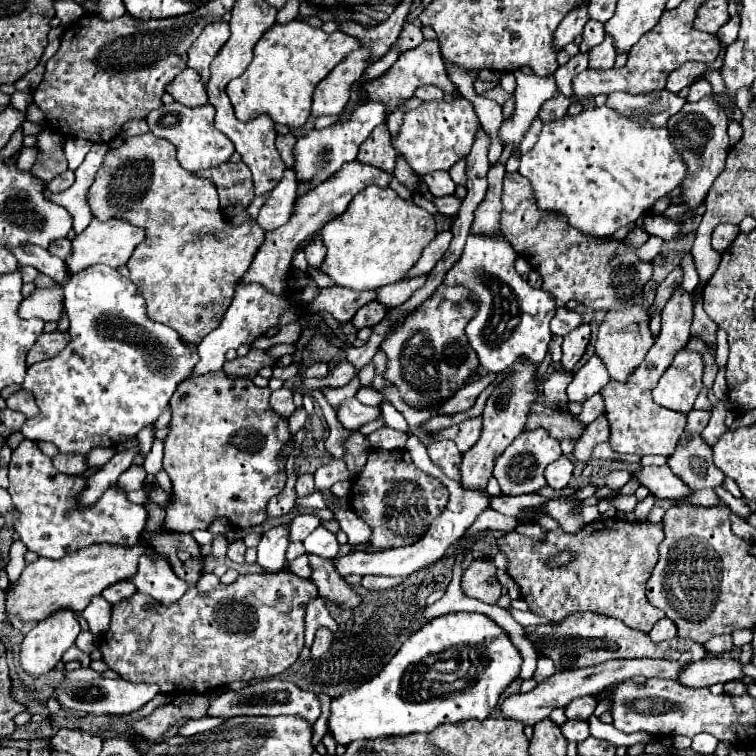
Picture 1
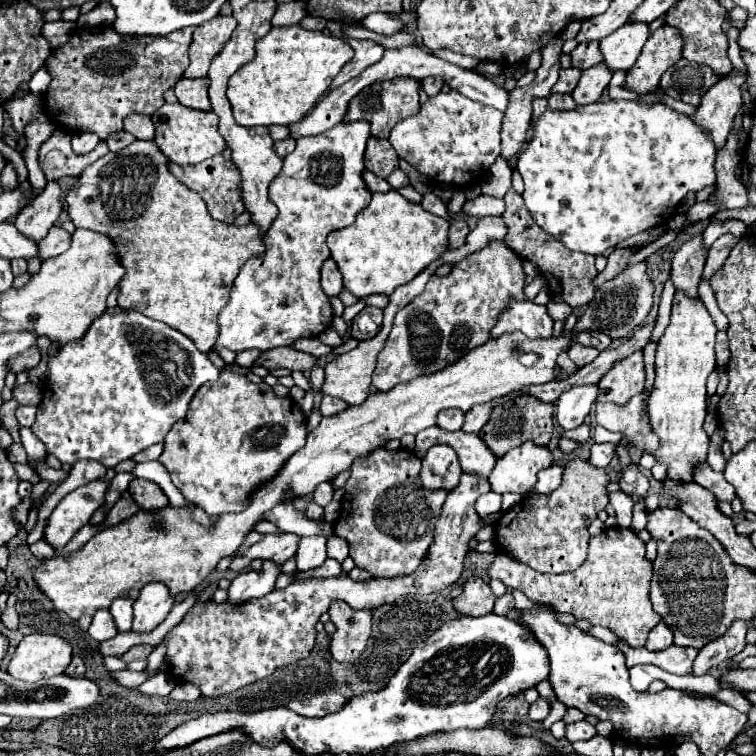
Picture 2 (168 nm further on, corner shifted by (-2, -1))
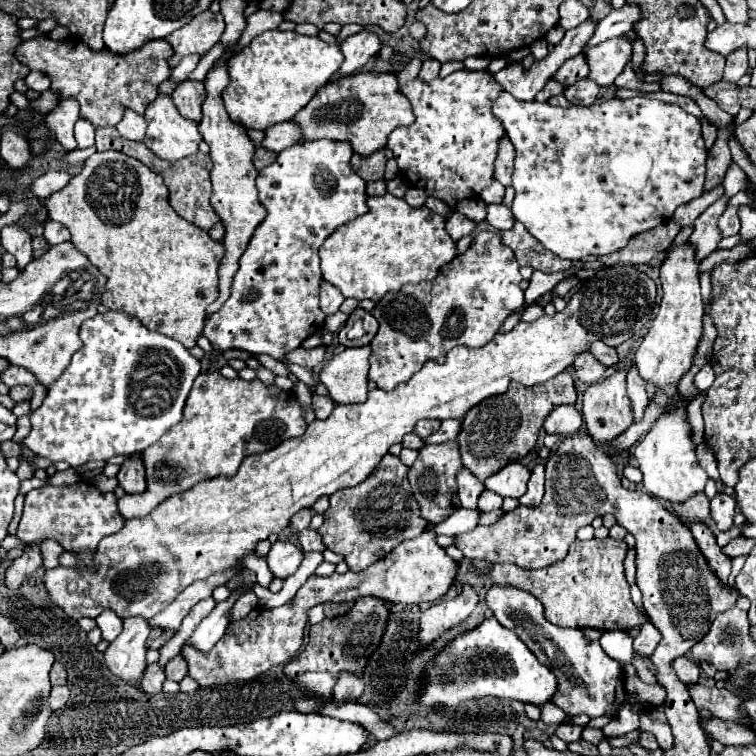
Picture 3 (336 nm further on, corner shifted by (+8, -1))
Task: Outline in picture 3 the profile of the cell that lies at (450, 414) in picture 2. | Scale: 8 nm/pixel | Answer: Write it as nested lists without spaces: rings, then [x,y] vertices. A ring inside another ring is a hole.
[[[423,419],[423,421],[419,421],[417,425],[415,425],[415,433],[417,435],[421,435],[423,439],[427,439],[431,433],[435,433],[437,429],[439,429],[439,421],[437,419]]]

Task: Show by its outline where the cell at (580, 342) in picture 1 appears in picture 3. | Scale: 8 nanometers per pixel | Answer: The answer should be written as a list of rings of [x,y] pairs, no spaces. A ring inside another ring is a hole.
[[[581,353],[581,355],[575,359],[573,369],[575,369],[575,375],[577,375],[583,383],[587,383],[587,385],[597,383],[599,377],[605,375],[605,365],[601,365],[591,353]]]

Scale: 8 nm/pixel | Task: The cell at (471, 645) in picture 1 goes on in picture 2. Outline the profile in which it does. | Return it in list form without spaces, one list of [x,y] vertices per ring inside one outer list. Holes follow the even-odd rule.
[[[495,613],[483,615],[483,617],[455,617],[445,621],[427,641],[423,641],[409,659],[397,669],[397,673],[389,679],[389,683],[375,693],[361,693],[343,705],[339,713],[331,713],[327,717],[319,719],[307,719],[301,717],[289,709],[263,709],[255,713],[239,713],[239,711],[219,711],[219,713],[203,713],[201,717],[187,721],[173,729],[169,735],[165,735],[157,745],[155,751],[163,753],[165,749],[173,747],[185,747],[193,741],[199,741],[203,737],[211,737],[217,733],[223,733],[227,729],[241,727],[253,741],[261,745],[277,745],[279,741],[291,743],[295,749],[299,749],[303,755],[319,755],[319,753],[369,753],[369,751],[381,751],[389,745],[397,745],[399,741],[413,741],[415,737],[425,737],[427,733],[439,733],[439,731],[451,731],[451,729],[481,729],[491,723],[497,703],[505,699],[507,695],[521,693],[523,689],[535,687],[541,679],[547,679],[549,675],[549,657],[543,645],[519,623],[499,617]]]

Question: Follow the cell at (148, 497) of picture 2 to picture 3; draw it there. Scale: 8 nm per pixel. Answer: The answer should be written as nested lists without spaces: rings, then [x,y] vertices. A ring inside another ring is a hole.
[[[127,457],[121,465],[121,471],[117,473],[117,479],[119,487],[123,487],[127,493],[143,493],[143,489],[147,489],[147,483],[141,457]]]

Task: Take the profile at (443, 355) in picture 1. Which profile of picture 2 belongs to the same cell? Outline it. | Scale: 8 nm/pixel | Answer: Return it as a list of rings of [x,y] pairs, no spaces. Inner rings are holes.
[[[491,241],[487,247],[455,263],[449,275],[433,275],[425,291],[395,315],[393,329],[377,357],[373,385],[379,391],[389,391],[399,383],[453,365],[459,357],[465,357],[465,353],[489,339],[489,329],[507,307],[509,297],[525,299],[523,285],[521,259],[499,241]]]

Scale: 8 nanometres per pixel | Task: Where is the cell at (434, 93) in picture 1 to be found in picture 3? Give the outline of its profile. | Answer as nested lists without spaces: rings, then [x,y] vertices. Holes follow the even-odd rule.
[[[427,57],[427,59],[423,59],[423,69],[421,69],[419,77],[423,81],[431,81],[431,79],[435,79],[439,75],[439,69],[441,69],[441,63],[433,61],[431,57]]]

